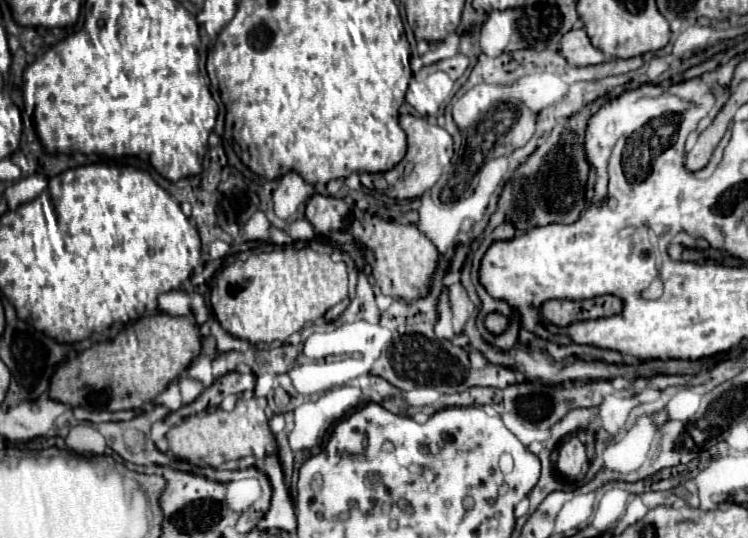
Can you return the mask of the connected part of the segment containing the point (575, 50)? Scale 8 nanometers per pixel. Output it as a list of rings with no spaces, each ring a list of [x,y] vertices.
[[[572,29],[562,37],[560,53],[566,57],[566,61],[574,67],[586,67],[586,65],[598,65],[604,63],[606,57],[602,51],[598,51],[594,45],[590,45],[590,39],[584,29]]]

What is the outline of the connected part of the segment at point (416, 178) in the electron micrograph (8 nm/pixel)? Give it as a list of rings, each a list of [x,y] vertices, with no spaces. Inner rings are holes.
[[[402,115],[400,117],[400,127],[408,135],[408,151],[406,151],[404,159],[390,171],[362,173],[360,181],[368,189],[374,189],[374,187],[378,187],[378,183],[382,183],[384,193],[390,195],[390,197],[414,199],[414,197],[420,197],[422,193],[426,193],[428,189],[432,189],[432,185],[440,179],[442,169],[450,163],[452,153],[454,153],[452,137],[444,129],[440,129],[438,125],[432,125],[426,119],[412,117],[412,115]]]

